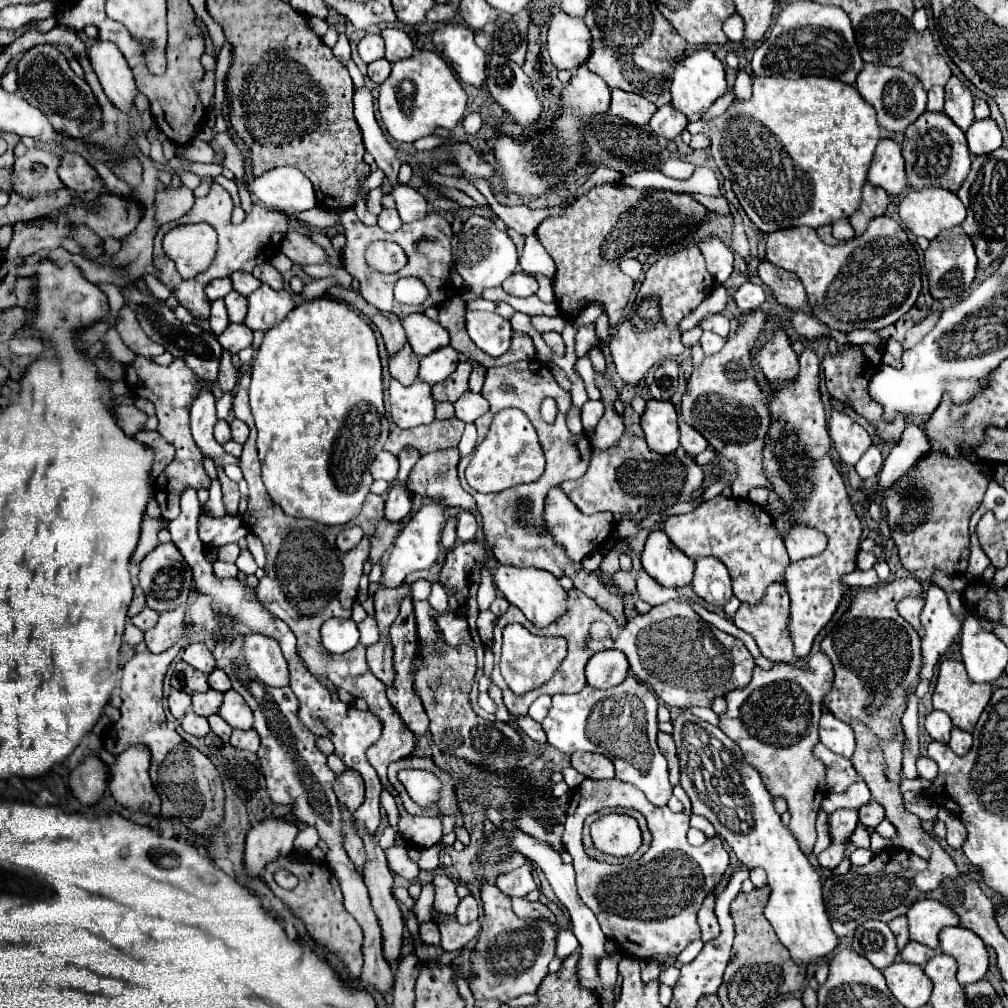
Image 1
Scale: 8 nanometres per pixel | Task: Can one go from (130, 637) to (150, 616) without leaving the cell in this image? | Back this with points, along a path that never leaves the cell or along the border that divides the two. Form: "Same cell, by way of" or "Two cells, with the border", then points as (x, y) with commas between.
Two cells, with the border (128, 620), (132, 624), (134, 624), (134, 626), (137, 626), (138, 628), (140, 628), (140, 630), (143, 630), (145, 633)

